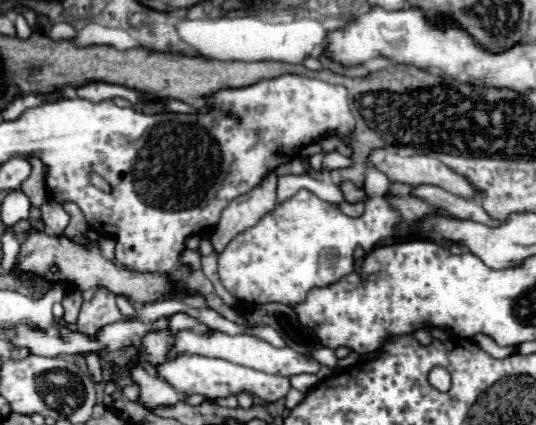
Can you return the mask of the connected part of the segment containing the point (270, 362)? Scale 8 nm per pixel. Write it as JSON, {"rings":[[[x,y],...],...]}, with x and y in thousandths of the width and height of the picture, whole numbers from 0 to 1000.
{"rings":[[[336,779],[332,793],[328,793],[328,816],[321,831],[362,831],[362,835],[381,835],[381,840],[407,840],[407,845],[422,845],[429,854],[440,854],[440,859],[455,859],[455,864],[466,864],[466,868],[478,868],[478,873],[493,873],[493,878],[504,878],[504,882],[530,882],[530,887],[545,887],[545,882],[560,882],[560,878],[593,878],[597,859],[593,849],[563,835],[563,831],[552,831],[549,821],[541,816],[530,816],[530,821],[515,821],[507,816],[504,807],[489,802],[489,798],[478,798],[478,793],[466,793],[466,788],[418,788],[410,779],[396,779],[392,793],[384,788],[366,788],[358,779]]]}

